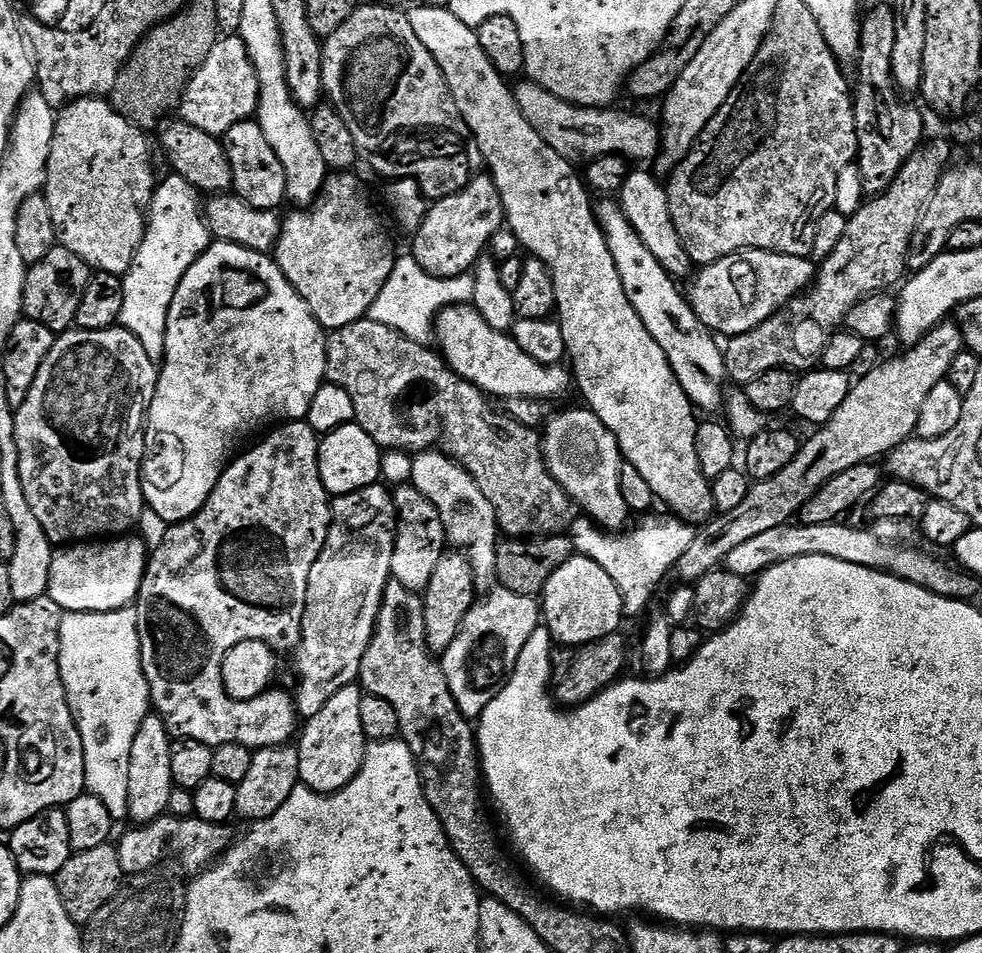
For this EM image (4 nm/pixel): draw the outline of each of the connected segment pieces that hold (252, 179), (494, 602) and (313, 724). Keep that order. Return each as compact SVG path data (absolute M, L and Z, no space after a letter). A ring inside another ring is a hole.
M252 118L240 120L236 125L230 126L228 132L222 136L222 143L235 195L252 207L279 209L279 204L285 203L286 200L286 174L266 142L266 137L262 134L257 121Z
M499 586L491 587L489 591L491 591L490 594L482 600L477 599L471 610L464 615L458 634L455 635L454 640L440 658L440 665L452 697L455 698L456 708L468 720L477 719L482 710L497 697L504 680L507 679L507 674L516 664L518 654L522 650L522 638L516 638L518 632L522 632L522 628L526 628L526 626L536 629L542 622L542 608L535 597L514 594L513 591ZM472 652L478 652L478 656L482 656L482 658L478 658L478 660L468 658Z
M348 684L338 690L338 694L334 694L334 698L330 698L322 710L318 710L318 714L307 717L305 724L308 725L305 728L303 725L298 736L298 770L300 784L311 792L337 792L358 774L366 747L358 711L361 695L361 689L356 684Z

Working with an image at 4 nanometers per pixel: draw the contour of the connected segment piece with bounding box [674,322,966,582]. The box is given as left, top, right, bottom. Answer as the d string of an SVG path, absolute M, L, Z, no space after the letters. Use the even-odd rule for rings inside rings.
M943 322L930 329L918 343L905 347L901 356L885 359L870 374L859 377L827 424L819 425L813 431L816 433L801 443L800 453L785 468L770 478L755 481L733 508L716 514L709 524L695 529L692 543L674 567L684 579L681 581L701 580L707 572L717 571L726 554L742 546L742 542L789 523L801 505L834 474L842 474L850 466L879 461L879 456L887 457L899 444L913 439L922 402L926 402L934 386L945 383L944 375L955 366L965 348L959 325Z

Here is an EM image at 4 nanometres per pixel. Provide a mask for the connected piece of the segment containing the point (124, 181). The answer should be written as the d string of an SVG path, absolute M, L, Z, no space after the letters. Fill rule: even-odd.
M87 96L63 105L62 111L55 117L53 140L49 146L48 167L44 177L42 195L49 204L50 217L53 219L53 228L56 231L59 247L78 254L78 258L82 258L82 262L87 264L89 269L96 271L97 268L98 271L109 272L116 278L123 277L143 240L146 213L152 200L154 179L152 180L152 168L148 165L148 144L144 141L144 136L145 133L141 129L133 126L126 118L122 118L122 114L115 112L107 99Z

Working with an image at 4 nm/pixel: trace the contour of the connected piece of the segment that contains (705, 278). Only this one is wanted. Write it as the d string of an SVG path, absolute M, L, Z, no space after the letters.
M741 248L718 262L703 265L686 295L694 314L709 332L721 332L724 338L731 338L769 320L813 283L817 271L817 265L808 256Z

